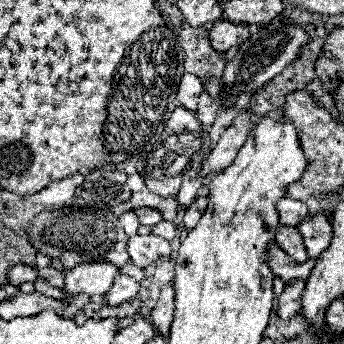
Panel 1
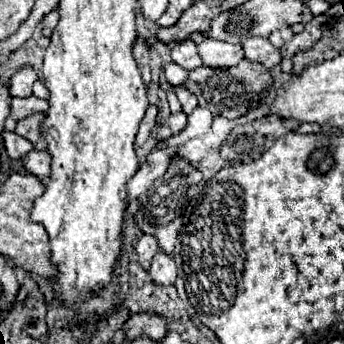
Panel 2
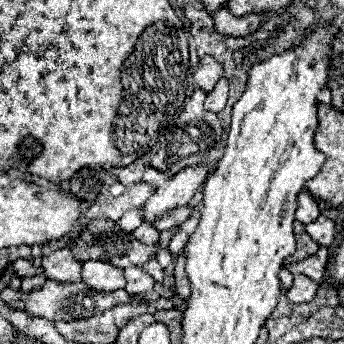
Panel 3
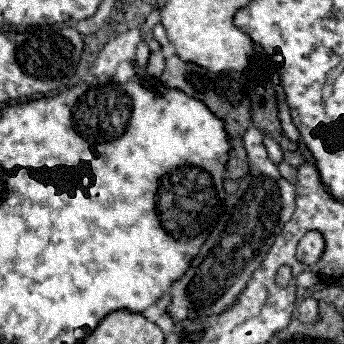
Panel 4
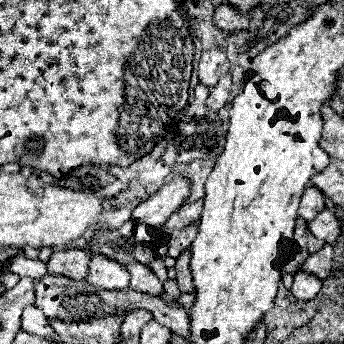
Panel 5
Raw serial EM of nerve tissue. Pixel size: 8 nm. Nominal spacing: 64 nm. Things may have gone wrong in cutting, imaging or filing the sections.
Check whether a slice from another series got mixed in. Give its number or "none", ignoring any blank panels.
4

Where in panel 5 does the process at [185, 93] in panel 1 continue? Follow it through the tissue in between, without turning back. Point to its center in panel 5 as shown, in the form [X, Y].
[213, 64]

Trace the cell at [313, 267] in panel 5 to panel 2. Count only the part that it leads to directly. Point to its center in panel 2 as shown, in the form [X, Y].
[23, 107]

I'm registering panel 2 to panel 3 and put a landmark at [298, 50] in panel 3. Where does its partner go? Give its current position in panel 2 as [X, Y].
[75, 318]

